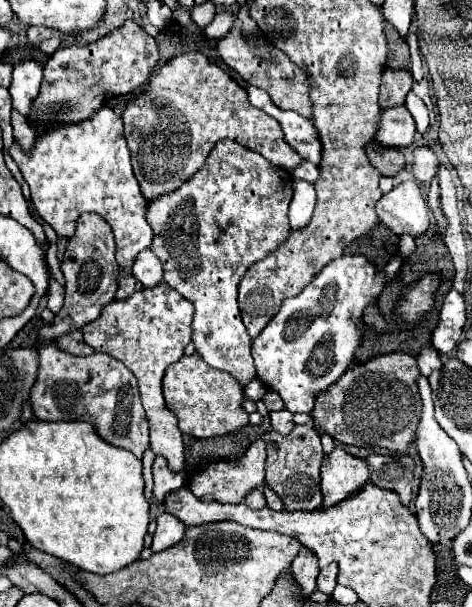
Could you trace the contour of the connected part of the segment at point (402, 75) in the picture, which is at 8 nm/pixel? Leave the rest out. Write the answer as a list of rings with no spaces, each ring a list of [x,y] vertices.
[[[393,69],[383,73],[381,89],[379,89],[379,105],[381,109],[389,109],[401,105],[405,95],[411,91],[411,71],[409,69]]]

